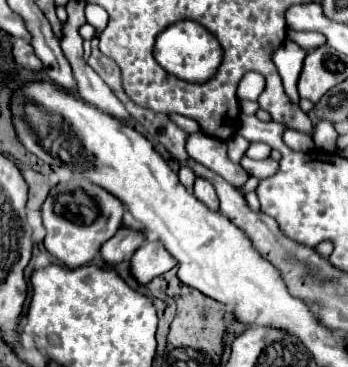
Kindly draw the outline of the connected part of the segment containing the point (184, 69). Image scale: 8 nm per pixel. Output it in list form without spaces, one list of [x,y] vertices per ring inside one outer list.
[[[180,20],[168,26],[166,30],[162,30],[162,34],[156,38],[154,58],[168,74],[178,76],[180,80],[186,80],[186,82],[204,84],[210,78],[214,78],[214,74],[220,68],[222,46],[208,28],[198,26],[198,22],[192,22],[192,20]]]

